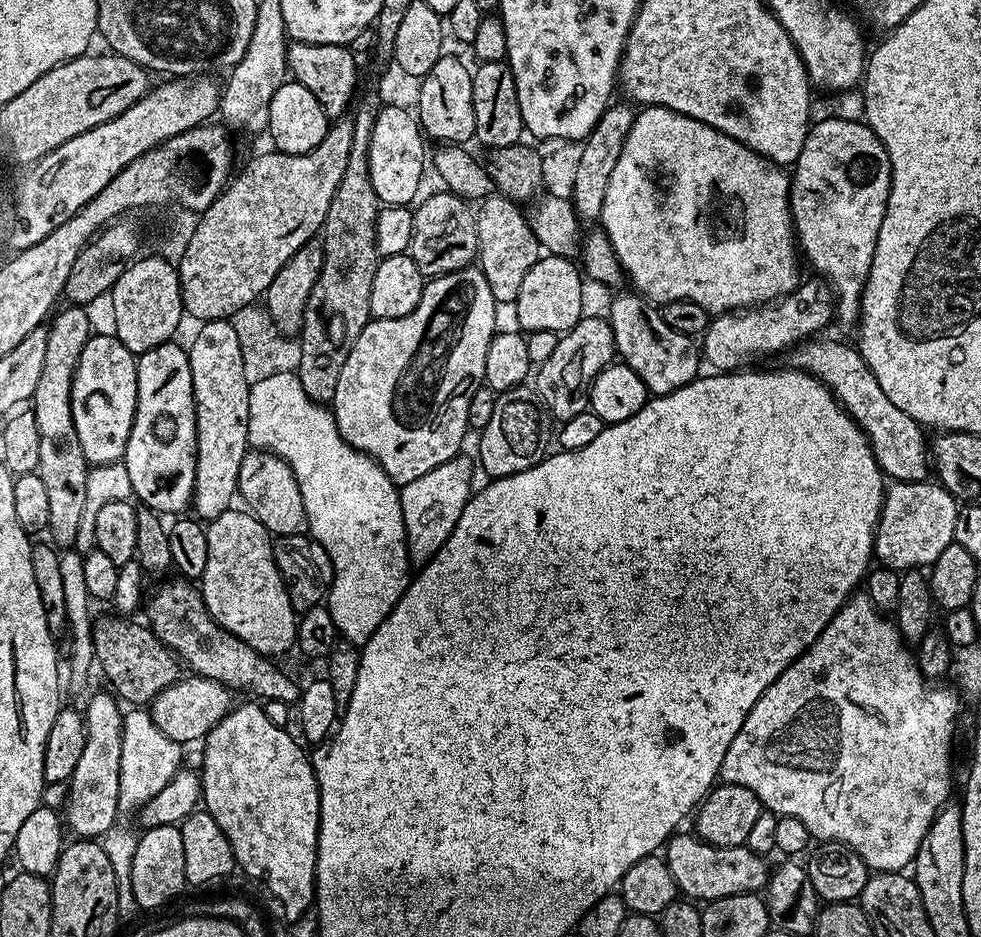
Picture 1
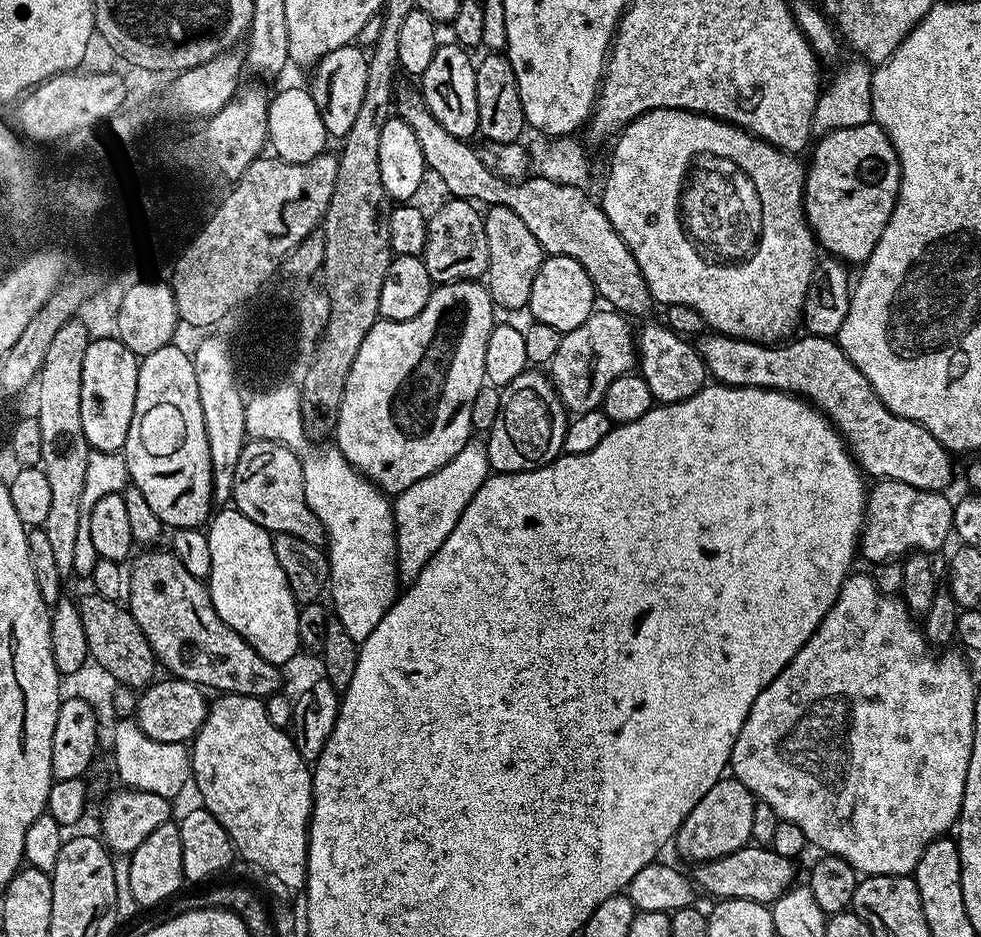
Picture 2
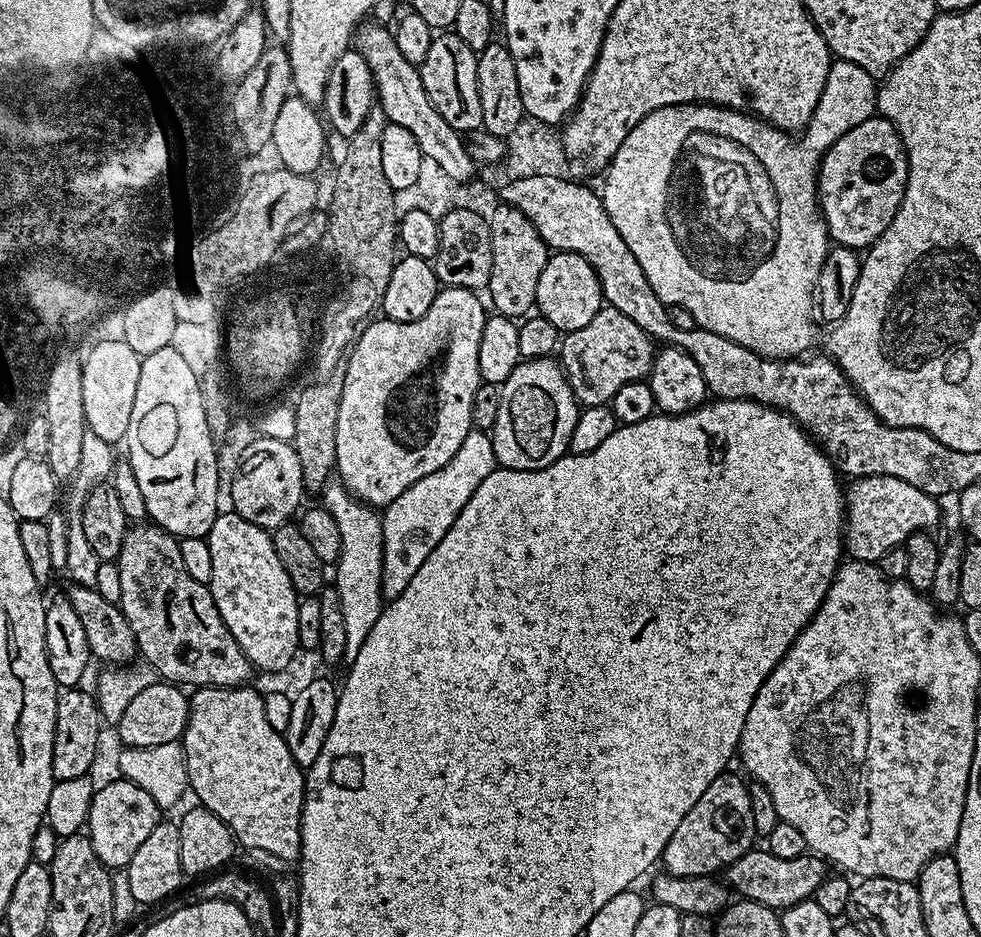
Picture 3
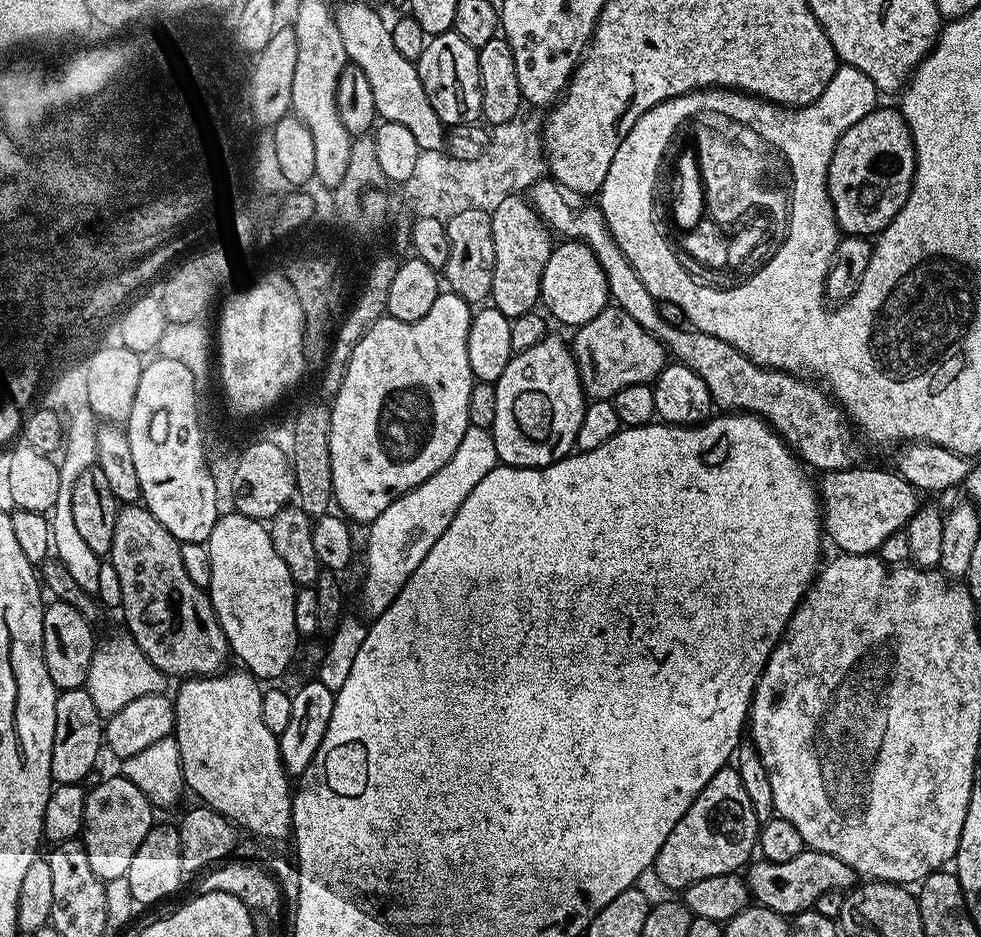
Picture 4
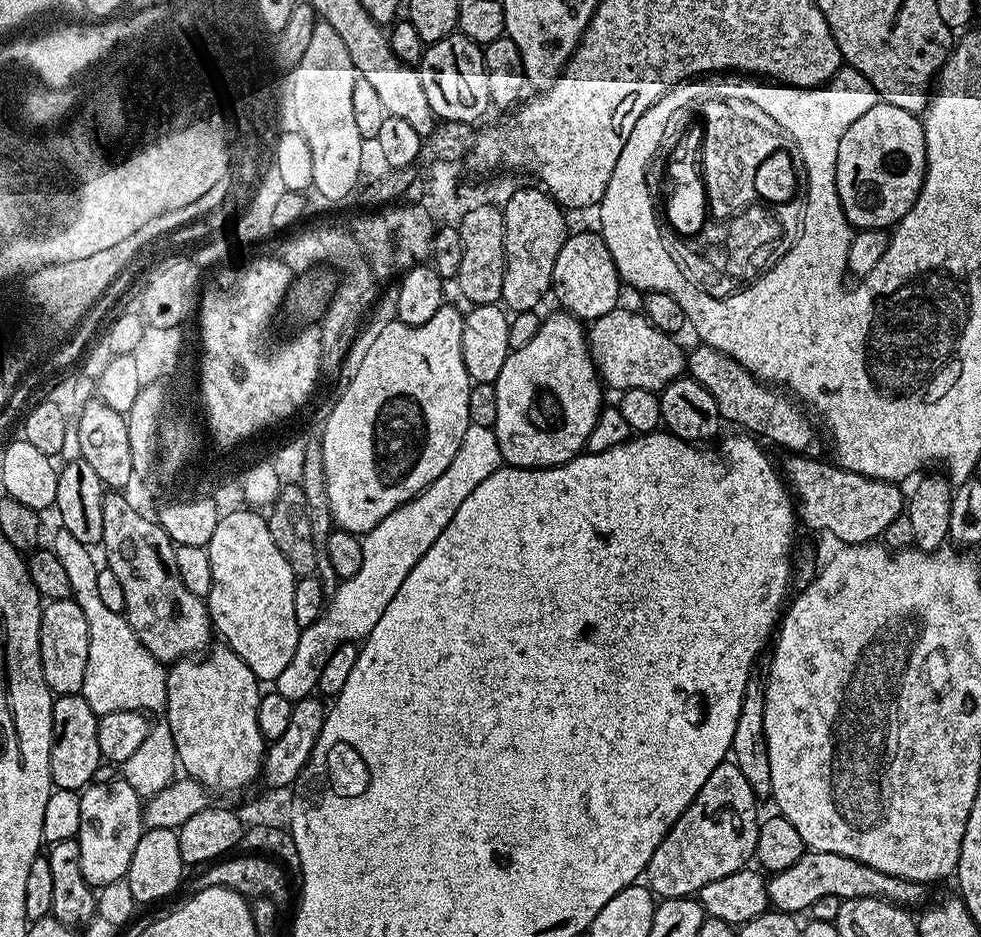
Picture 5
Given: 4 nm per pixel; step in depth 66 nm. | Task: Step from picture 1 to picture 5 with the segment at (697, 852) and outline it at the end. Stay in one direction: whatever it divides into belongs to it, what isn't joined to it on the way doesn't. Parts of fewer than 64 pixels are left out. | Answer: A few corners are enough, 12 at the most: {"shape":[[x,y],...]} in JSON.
{"shape":[[805,851],[771,873],[775,911],[807,913],[818,898],[879,896],[913,906],[925,885],[854,858]]}

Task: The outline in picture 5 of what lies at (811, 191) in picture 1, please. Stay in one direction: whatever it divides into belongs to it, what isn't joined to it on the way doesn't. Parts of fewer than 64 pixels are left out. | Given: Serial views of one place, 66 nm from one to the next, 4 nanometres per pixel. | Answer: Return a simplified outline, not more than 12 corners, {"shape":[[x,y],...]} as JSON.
{"shape":[[872,104],[838,142],[853,229],[888,230],[927,173],[923,119]]}

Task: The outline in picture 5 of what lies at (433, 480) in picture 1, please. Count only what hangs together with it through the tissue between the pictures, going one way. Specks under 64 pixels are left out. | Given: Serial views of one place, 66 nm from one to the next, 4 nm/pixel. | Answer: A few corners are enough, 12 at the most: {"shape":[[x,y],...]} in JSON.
{"shape":[[468,425],[458,454],[362,540],[300,630],[274,682],[317,691],[330,654],[362,642],[450,518],[502,467],[493,429]]}

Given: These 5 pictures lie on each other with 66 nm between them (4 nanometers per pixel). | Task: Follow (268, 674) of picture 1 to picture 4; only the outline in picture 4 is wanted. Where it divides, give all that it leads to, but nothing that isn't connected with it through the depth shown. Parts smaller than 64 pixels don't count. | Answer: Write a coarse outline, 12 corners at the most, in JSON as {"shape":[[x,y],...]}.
{"shape":[[125,505],[108,555],[125,629],[165,676],[230,658],[181,543]]}

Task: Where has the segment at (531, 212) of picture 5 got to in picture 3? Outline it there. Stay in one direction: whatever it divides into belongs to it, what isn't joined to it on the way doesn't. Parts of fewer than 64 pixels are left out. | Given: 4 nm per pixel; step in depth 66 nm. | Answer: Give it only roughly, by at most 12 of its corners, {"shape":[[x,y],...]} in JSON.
{"shape":[[497,203],[487,299],[501,316],[536,307],[550,249],[534,222]]}

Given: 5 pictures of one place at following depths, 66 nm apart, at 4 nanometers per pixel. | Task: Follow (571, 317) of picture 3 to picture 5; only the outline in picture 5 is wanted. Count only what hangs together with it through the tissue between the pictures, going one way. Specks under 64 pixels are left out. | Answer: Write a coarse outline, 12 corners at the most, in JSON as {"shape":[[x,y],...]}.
{"shape":[[573,231],[550,292],[577,320],[621,303],[622,281],[599,231]]}

